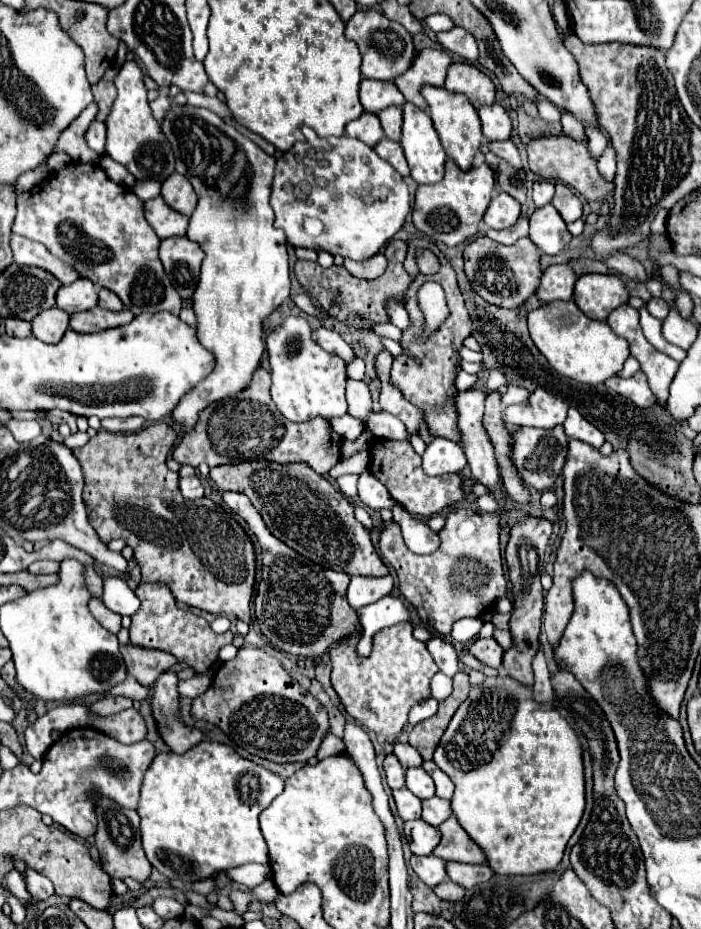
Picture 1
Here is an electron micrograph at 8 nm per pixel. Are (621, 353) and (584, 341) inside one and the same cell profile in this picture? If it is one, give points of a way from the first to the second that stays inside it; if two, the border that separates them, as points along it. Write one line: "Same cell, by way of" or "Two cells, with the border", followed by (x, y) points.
Same cell, by way of (609, 340)

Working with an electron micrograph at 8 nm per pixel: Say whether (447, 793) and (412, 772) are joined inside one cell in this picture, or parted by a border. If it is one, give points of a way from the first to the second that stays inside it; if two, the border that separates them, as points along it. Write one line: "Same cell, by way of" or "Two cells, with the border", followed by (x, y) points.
Two cells, with the border (422, 767), (433, 778), (436, 787), (436, 796)

